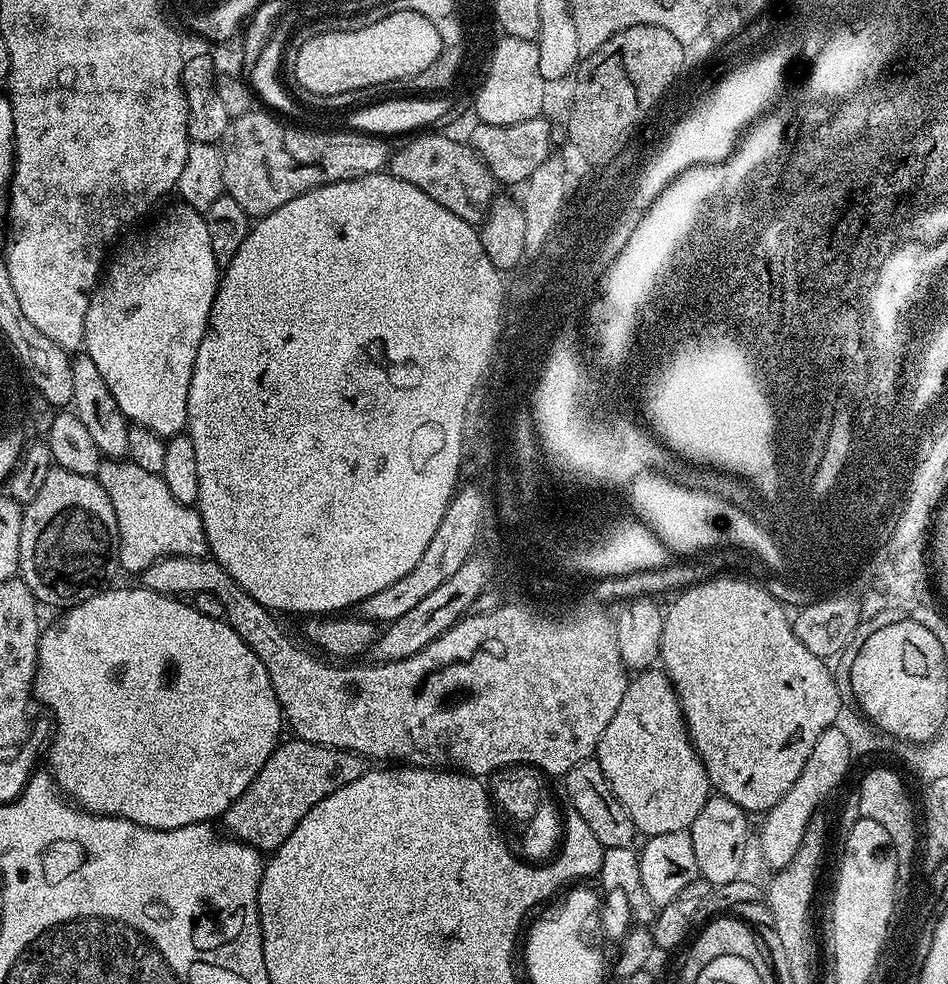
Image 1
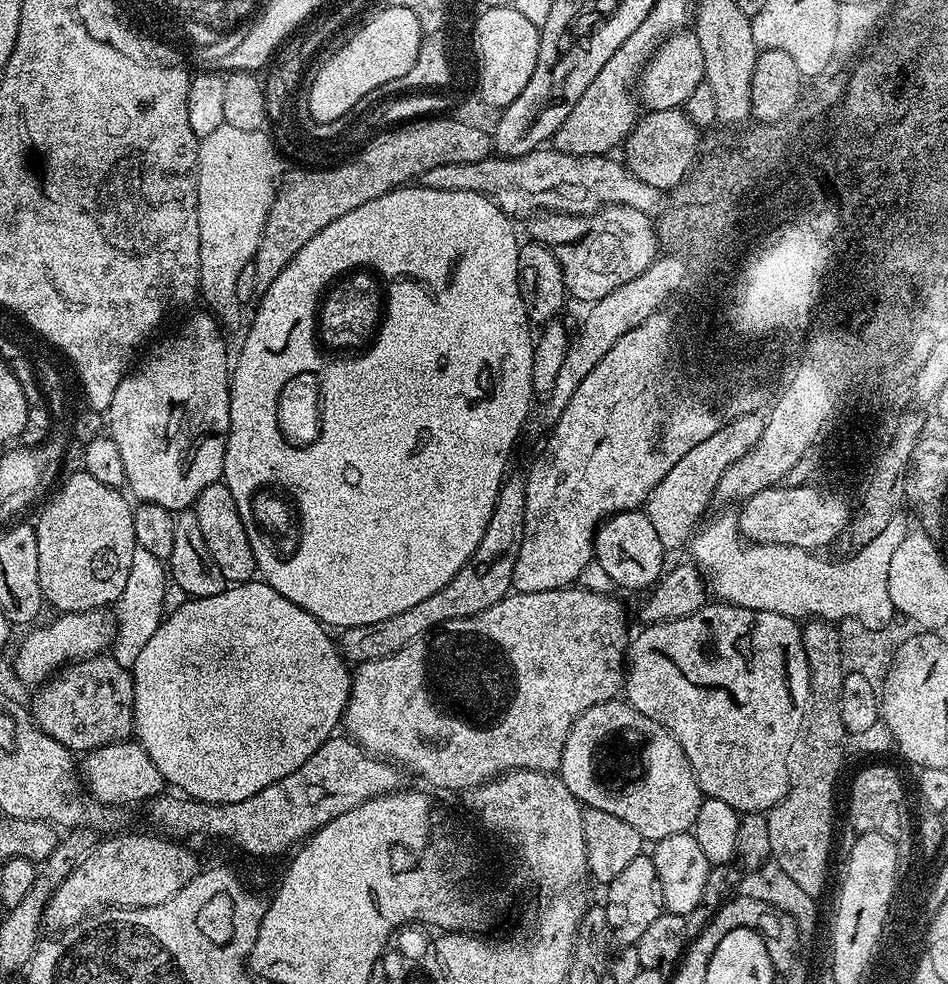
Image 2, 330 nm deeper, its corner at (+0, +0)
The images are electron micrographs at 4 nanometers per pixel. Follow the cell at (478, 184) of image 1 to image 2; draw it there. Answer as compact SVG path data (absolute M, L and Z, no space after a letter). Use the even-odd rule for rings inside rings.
M610 204L589 216L544 214L536 219L531 221L531 239L547 244L556 255L562 266L564 287L571 299L573 296L576 300L595 302L606 298L606 294L618 286L626 286L626 282L641 276L658 258L653 217L630 206Z

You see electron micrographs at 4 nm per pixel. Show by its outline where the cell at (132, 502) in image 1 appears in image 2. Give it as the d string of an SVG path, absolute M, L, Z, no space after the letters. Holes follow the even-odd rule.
M136 547L134 562L130 562L130 578L126 578L126 590L122 590L120 599L114 605L116 635L112 641L110 654L126 669L131 669L132 663L142 654L146 642L154 635L154 630L163 622L166 615L164 595L170 589L166 579L165 561L154 558L150 550Z

